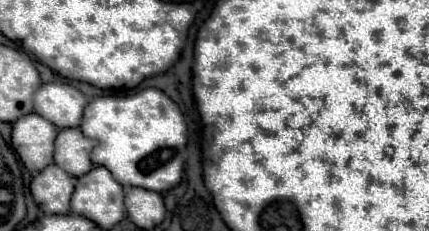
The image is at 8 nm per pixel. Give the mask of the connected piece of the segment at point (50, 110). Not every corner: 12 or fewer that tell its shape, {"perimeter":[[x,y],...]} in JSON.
{"perimeter":[[45,83],[35,113],[59,129],[79,127],[85,95],[69,83]]}

